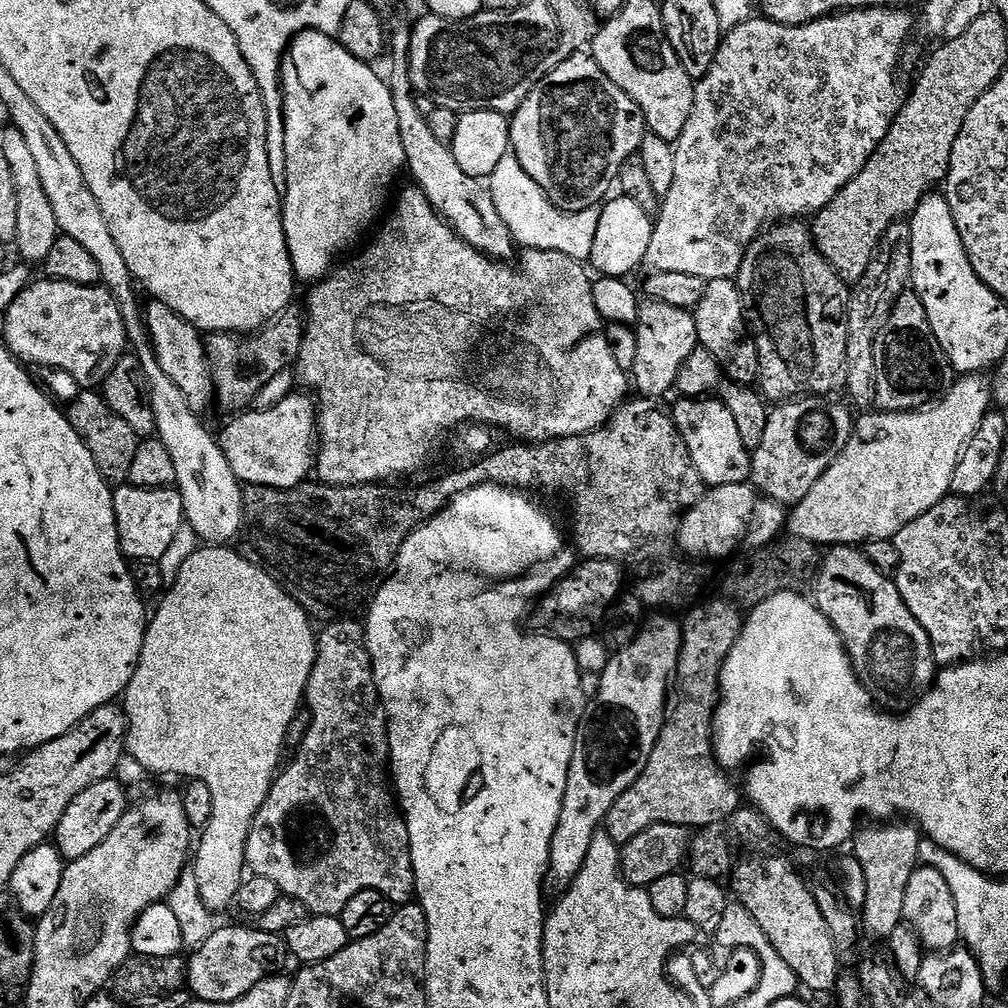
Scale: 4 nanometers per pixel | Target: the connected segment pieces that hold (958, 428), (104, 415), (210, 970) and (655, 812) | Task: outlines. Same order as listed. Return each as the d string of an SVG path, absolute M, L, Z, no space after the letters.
M964 374L935 402L915 412L869 411L855 421L850 442L832 461L832 465L814 482L814 490L791 509L786 528L792 536L818 546L864 546L870 540L892 540L914 518L926 514L952 492L954 470L964 446L982 418L993 407L992 385L984 374Z
M84 390L72 400L72 405L66 408L70 426L74 426L74 434L82 438L86 450L90 450L90 458L94 458L94 466L98 466L98 474L109 486L124 486L128 484L130 461L138 450L141 437L126 423L118 418L114 410L104 401L103 395L96 390Z
M220 926L214 934L210 934L209 940L202 942L202 946L187 957L186 988L195 999L202 1002L234 1002L250 994L250 990L254 990L254 986L258 986L258 982L262 982L267 976L277 975L281 971L280 963L283 960L286 960L286 948L280 936L264 932L255 926L249 928Z
M712 600L709 604L697 603L691 609L693 612L682 620L682 646L678 666L668 689L662 734L658 734L658 742L650 754L650 762L646 762L646 770L642 770L638 782L634 782L634 786L630 786L630 790L626 790L626 794L622 794L622 798L618 798L614 806L610 806L610 814L603 823L606 835L618 845L630 842L630 838L642 834L642 830L655 824L677 824L689 830L709 828L712 824L721 824L742 807L741 789L738 784L736 789L736 784L732 781L735 779L721 768L716 761L716 753L712 751L712 718L718 703L720 671L734 642L738 642L742 627L741 609L735 603L724 600Z

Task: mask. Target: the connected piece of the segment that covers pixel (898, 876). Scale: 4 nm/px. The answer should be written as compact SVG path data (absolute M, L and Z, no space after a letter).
M880 822L868 827L872 828L861 827L854 837L854 857L865 872L866 882L862 928L872 936L887 938L898 930L900 924L905 923L906 882L910 882L910 874L920 864L918 846L922 833L912 822Z

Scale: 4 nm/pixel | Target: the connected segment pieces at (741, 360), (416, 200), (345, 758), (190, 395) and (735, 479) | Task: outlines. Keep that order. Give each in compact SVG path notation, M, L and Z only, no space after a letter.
M735 279L707 281L702 298L694 309L696 339L699 347L714 354L729 380L735 384L752 386L760 379L762 352L756 349L755 342L748 337L748 324L744 321L744 300L746 304L745 293Z
M409 186L401 194L396 209L390 212L387 213L388 221L386 216L379 225L381 228L376 241L365 250L364 260L352 260L349 264L341 263L333 267L323 280L311 285L312 293L308 296L304 337L294 361L294 376L299 383L301 380L309 388L305 389L314 397L316 405L318 447L314 452L314 476L319 483L359 486L380 484L395 476L408 476L431 458L436 448L436 439L451 428L459 429L471 424L487 426L492 430L501 428L513 436L513 441L543 442L592 432L608 423L613 412L625 403L629 395L630 376L622 370L622 366L618 366L614 354L610 354L610 342L606 342L606 321L594 306L593 277L588 276L589 269L581 261L554 250L530 248L519 253L520 265L511 268L511 263L494 260L466 243L439 216L424 191L415 186Z
M341 618L325 623L319 629L316 642L316 657L314 658L314 670L310 670L308 690L306 693L306 709L310 712L309 729L299 741L300 749L296 757L272 781L272 789L262 802L258 814L254 818L254 824L250 826L248 841L244 847L244 863L250 869L251 875L270 878L274 886L285 896L298 898L302 906L306 906L309 913L314 916L339 916L340 911L354 898L354 894L362 894L362 890L374 890L382 894L393 906L403 906L413 903L416 890L414 878L414 866L410 854L410 834L403 815L394 799L393 789L390 787L390 757L388 755L388 717L384 714L384 705L381 701L374 674L372 673L372 659L368 656L368 650L364 642L363 623L355 624L352 618Z
M149 299L147 303L143 305L142 315L158 365L166 372L174 385L182 390L193 411L204 414L204 411L210 406L213 407L214 404L212 372L208 368L208 356L204 352L204 336L200 329L186 322L186 318L170 310L170 306L154 299Z
M680 398L670 415L690 450L692 464L704 479L705 485L717 488L731 484L747 484L752 475L752 452L738 434L734 414L718 398Z

